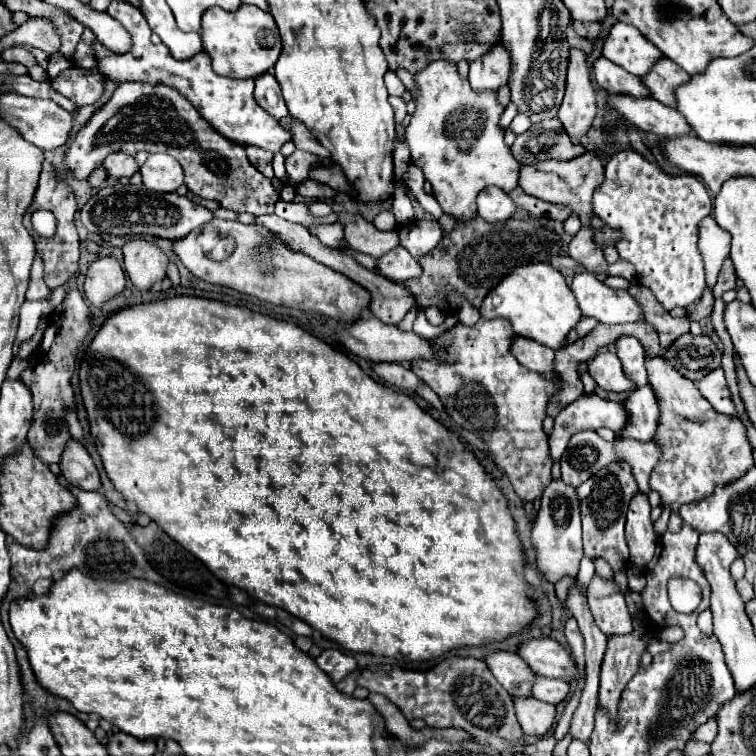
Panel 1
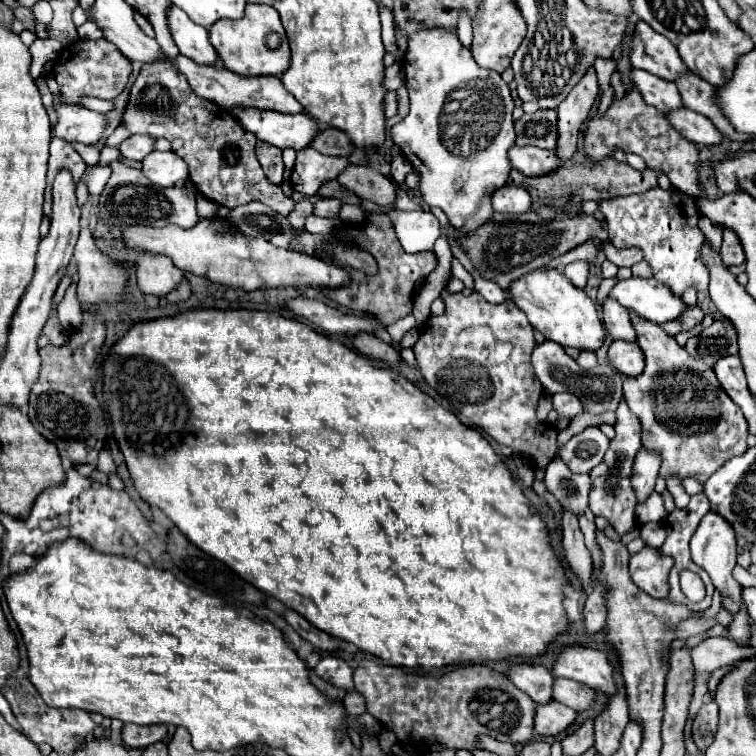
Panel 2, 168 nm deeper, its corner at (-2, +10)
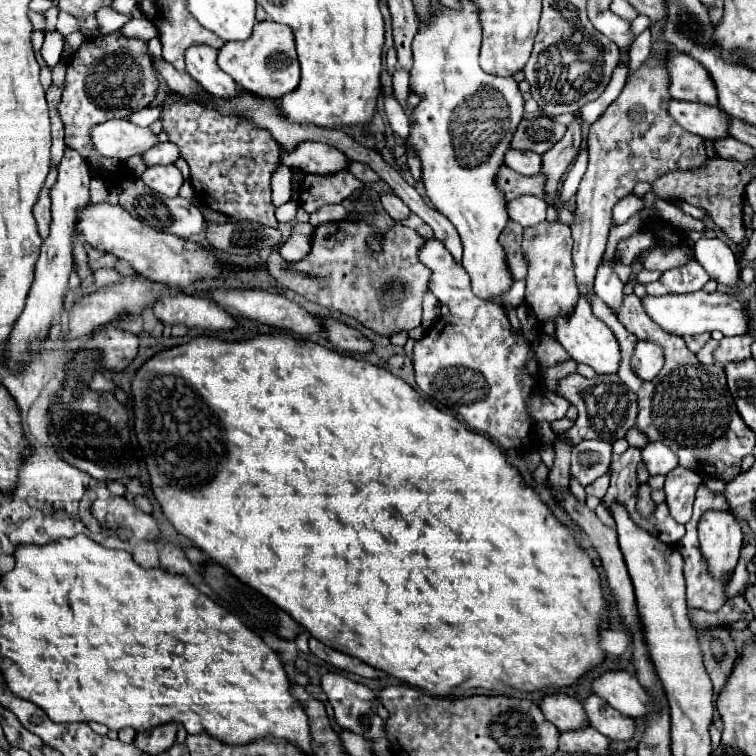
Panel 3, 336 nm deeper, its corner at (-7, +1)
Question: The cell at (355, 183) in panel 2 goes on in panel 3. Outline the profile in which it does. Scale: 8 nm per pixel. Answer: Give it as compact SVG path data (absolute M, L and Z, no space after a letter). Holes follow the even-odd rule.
M388 192L388 194L382 194L380 196L380 202L382 202L382 206L384 206L384 210L398 222L398 220L404 220L408 214L410 214L410 210L408 210L408 206L396 196L396 194L392 194L392 192Z

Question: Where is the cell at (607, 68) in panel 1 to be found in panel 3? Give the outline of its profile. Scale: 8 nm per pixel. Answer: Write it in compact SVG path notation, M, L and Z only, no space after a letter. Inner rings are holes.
M668 100L668 114L684 130L702 136L704 140L728 136L728 114L724 110L694 102Z

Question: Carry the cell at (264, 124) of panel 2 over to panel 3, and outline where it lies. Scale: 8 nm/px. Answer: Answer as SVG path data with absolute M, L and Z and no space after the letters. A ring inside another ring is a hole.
M302 142L294 154L282 150L282 164L288 168L300 168L308 174L334 174L346 168L348 158L324 142Z

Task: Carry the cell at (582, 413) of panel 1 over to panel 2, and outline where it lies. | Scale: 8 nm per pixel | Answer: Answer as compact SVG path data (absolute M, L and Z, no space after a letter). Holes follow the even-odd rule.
M555 393L553 395L553 409L565 417L575 417L575 415L583 413L581 401L577 401L577 397L573 397L573 393Z

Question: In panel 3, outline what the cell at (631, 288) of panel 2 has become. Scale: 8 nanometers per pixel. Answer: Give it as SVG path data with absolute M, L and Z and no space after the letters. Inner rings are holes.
M692 292L692 294L666 294L666 296L642 296L642 306L646 314L662 326L662 330L678 336L702 334L720 330L724 336L736 336L748 332L746 308L736 294L726 292Z

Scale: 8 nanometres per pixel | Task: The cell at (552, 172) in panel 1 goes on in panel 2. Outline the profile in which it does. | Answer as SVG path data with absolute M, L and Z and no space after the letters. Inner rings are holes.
M513 145L509 149L509 161L515 169L519 169L527 177L537 177L539 173L553 171L561 161L557 161L557 155L553 151L537 149L533 145Z

